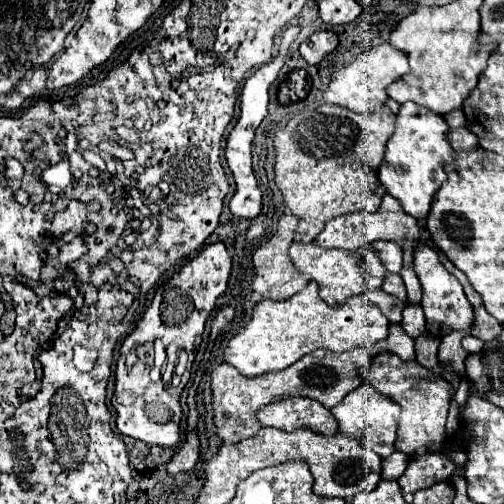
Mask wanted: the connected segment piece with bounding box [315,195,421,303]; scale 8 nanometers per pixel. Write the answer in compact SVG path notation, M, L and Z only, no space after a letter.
M391 195L383 197L383 203L375 213L355 211L355 213L347 213L343 217L331 219L315 241L319 243L319 247L325 247L325 249L355 251L359 247L367 247L367 243L371 243L371 239L383 239L383 241L389 239L389 241L397 243L403 249L403 269L401 269L399 275L401 275L401 279L407 287L407 299L413 301L413 303L419 303L421 301L421 285L419 285L419 279L413 271L413 249L417 245L415 239L419 239L419 225L417 225L417 219L407 215L401 209L401 203L397 199L393 199Z

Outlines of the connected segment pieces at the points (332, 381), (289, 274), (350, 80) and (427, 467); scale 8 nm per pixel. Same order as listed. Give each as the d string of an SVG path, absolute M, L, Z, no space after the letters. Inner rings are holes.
M389 325L389 337L375 343L373 347L355 347L345 353L333 353L333 351L313 351L311 355L305 355L291 367L283 369L281 373L271 373L271 375L259 375L259 377L243 377L235 367L221 363L213 371L211 387L213 387L213 421L217 427L217 437L223 443L239 443L241 439L247 439L255 435L261 425L257 421L257 411L263 405L281 401L283 397L309 397L319 401L323 407L331 409L335 407L347 393L357 389L363 381L359 377L359 369L365 367L375 355L379 353L393 353L401 355L401 359L411 361L415 359L415 349L413 349L413 339L405 335L401 325Z
M285 213L285 215L279 219L279 229L277 229L275 237L253 253L255 277L253 277L253 281L251 281L251 289L253 289L255 293L259 293L263 299L285 301L285 299L293 297L295 293L303 291L305 285L309 283L309 277L307 277L307 275L301 275L301 273L295 269L295 265L291 263L289 255L287 255L287 249L289 249L289 245L293 243L293 235L295 235L297 223L299 223L299 219L297 219L295 215Z
M383 43L379 47L369 47L367 51L359 53L351 63L341 67L333 75L329 87L323 93L323 101L331 103L331 105L347 107L349 111L359 111L359 113L373 111L375 107L385 105L387 85L391 85L395 79L405 75L407 69L409 69L409 63L407 63L407 55L403 51L397 51L387 43Z
M427 453L409 461L405 473L399 477L399 487L403 495L427 489L439 481L447 481L455 471L455 463L447 457L447 453Z

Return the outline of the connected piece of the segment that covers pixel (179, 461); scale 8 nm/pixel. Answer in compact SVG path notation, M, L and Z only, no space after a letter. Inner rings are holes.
M187 431L185 443L175 451L175 455L165 465L165 469L171 475L185 473L185 471L191 471L195 467L197 459L199 459L199 439L197 439L197 433L195 431Z

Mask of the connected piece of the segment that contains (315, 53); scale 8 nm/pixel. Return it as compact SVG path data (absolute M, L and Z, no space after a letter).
M329 29L327 31L315 31L305 43L299 45L299 53L307 63L315 65L327 53L331 53L337 45L339 45L339 39L337 39L337 35L333 31L329 31Z

